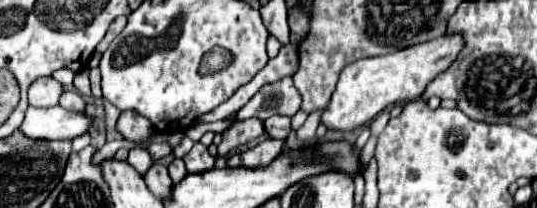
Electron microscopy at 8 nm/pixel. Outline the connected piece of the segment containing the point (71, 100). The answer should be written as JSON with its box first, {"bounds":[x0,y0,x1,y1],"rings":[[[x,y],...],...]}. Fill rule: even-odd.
{"bounds":[60,91,84,111],"rings":[[[64,91],[60,95],[60,107],[70,109],[70,111],[84,111],[84,99],[78,93],[68,93]]]}

